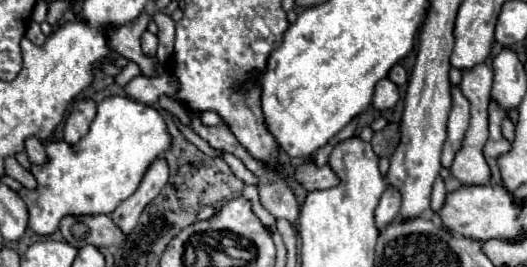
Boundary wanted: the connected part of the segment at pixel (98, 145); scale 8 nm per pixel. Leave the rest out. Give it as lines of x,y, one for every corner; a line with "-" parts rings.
111,96
97,104
97,116
91,124
91,130
87,136
81,138
75,146
69,146
67,142
45,142
45,150
49,154
49,164
45,166
33,166
31,172
37,178
37,190
21,190
19,196
29,208
29,228
37,234
49,236
57,230
57,222
65,214
109,214
117,208
119,202
129,198
137,186
141,184
147,168
161,158
171,148
171,134
167,130
165,118
157,108
145,106
137,100
131,100
127,96

